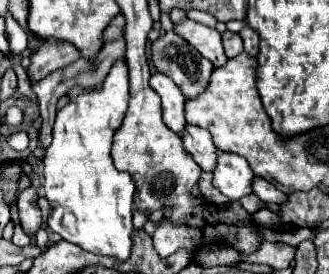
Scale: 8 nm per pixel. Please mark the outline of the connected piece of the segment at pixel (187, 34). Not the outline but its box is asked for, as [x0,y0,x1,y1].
[174,17,228,67]

